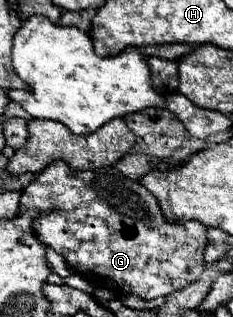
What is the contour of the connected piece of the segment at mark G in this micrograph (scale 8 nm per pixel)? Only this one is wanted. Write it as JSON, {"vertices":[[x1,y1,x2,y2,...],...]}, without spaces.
{"vertices":[[65,162,49,164,35,182,21,192,21,212,37,210,41,216,35,220,35,232,41,242,51,246,57,254,65,256,73,274,85,278,95,288,107,288,119,294,133,294,141,300,155,300,161,294,173,294,187,284,195,282,205,266,203,252,207,242,207,226,199,220,173,224,165,220,157,198,139,182,123,176,117,168,73,172]]}

